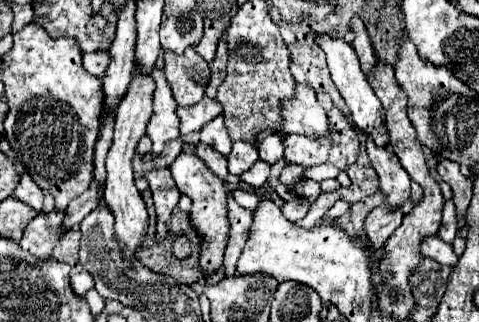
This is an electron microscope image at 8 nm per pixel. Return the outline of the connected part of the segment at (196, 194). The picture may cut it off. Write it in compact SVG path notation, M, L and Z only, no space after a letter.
M183 146L181 154L171 166L171 176L179 188L181 194L187 194L191 198L191 212L189 212L189 222L197 236L201 238L201 256L199 264L203 268L203 278L207 280L213 276L221 266L223 266L223 254L229 238L229 218L227 218L227 188L221 178L217 178L205 162L195 154L195 146Z

